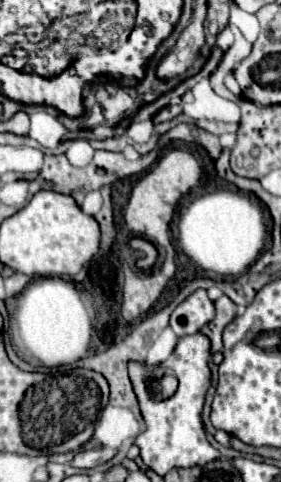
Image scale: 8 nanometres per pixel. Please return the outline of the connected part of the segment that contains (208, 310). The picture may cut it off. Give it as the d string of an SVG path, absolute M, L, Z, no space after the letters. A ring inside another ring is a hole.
M198 289L176 307L176 311L170 317L170 327L178 337L184 337L200 331L212 319L214 319L214 303L208 299L206 289Z

